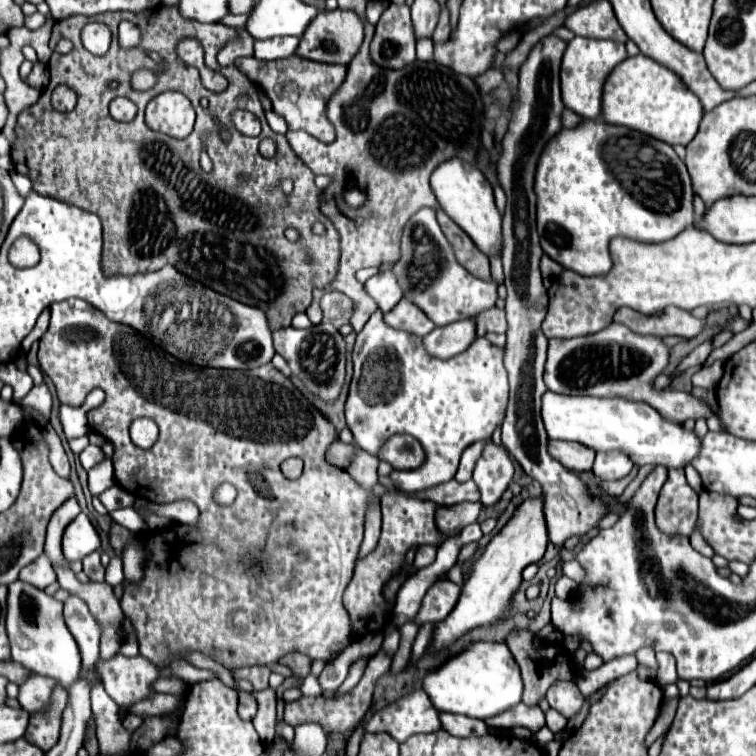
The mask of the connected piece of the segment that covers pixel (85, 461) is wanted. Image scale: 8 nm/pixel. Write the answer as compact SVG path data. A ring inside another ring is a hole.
M88 445L82 453L80 453L80 463L84 469L92 469L96 463L100 463L100 459L104 459L104 451L96 445Z

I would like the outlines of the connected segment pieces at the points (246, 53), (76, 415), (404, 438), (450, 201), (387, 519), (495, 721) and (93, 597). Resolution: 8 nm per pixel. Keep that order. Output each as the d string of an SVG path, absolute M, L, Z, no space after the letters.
M236 29L240 33L240 37L236 37L236 41L228 41L228 45L224 49L220 49L218 53L218 63L222 67L232 65L232 61L236 57L250 57L252 55L252 47L254 47L254 39L246 33L246 29Z
M62 405L60 407L60 421L62 421L62 427L64 427L66 439L78 437L76 431L78 431L80 415L86 415L86 411L82 407L70 407L70 405Z
M392 435L376 455L394 469L416 469L424 463L424 449L412 435Z
M448 159L440 163L432 173L432 191L442 211L470 235L482 253L490 257L502 251L502 217L494 205L492 187L478 167L472 163L466 165L466 161L460 159Z
M380 477L380 483L388 489L386 495L380 497L382 499L382 535L380 535L376 549L372 553L368 553L364 559L356 561L354 575L344 591L344 607L346 607L350 621L352 621L352 635L366 635L366 633L376 633L382 629L384 619L388 617L388 613L394 607L394 603L384 599L382 587L394 575L398 575L402 569L406 569L408 577L416 573L416 567L406 563L406 553L414 545L440 547L450 537L450 535L440 533L440 529L436 527L434 515L436 515L436 509L440 505L436 505L434 501L428 501L428 499L422 501L416 497L400 495L396 491L396 487L392 485L392 481L388 481L388 477Z
M524 703L514 705L512 709L486 719L484 723L488 727L496 727L496 729L512 729L512 727L520 725L520 727L528 727L532 733L536 733L538 729L542 729L546 725L544 713L538 707L528 707Z
M54 567L60 587L68 589L70 593L76 593L80 599L84 599L94 613L94 617L102 623L102 641L100 641L100 659L108 661L120 651L120 639L118 629L125 618L120 607L120 602L114 595L112 587L106 587L104 583L80 583L76 575L70 569Z

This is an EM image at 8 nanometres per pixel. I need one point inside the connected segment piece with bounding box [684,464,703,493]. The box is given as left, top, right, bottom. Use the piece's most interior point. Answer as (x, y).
(693, 478)

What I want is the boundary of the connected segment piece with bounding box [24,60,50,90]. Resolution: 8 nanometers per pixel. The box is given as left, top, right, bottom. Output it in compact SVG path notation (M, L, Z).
M37 60L35 67L24 81L30 86L36 87L38 90L42 90L48 85L49 80L50 74L48 73L47 66L45 68L45 64Z

